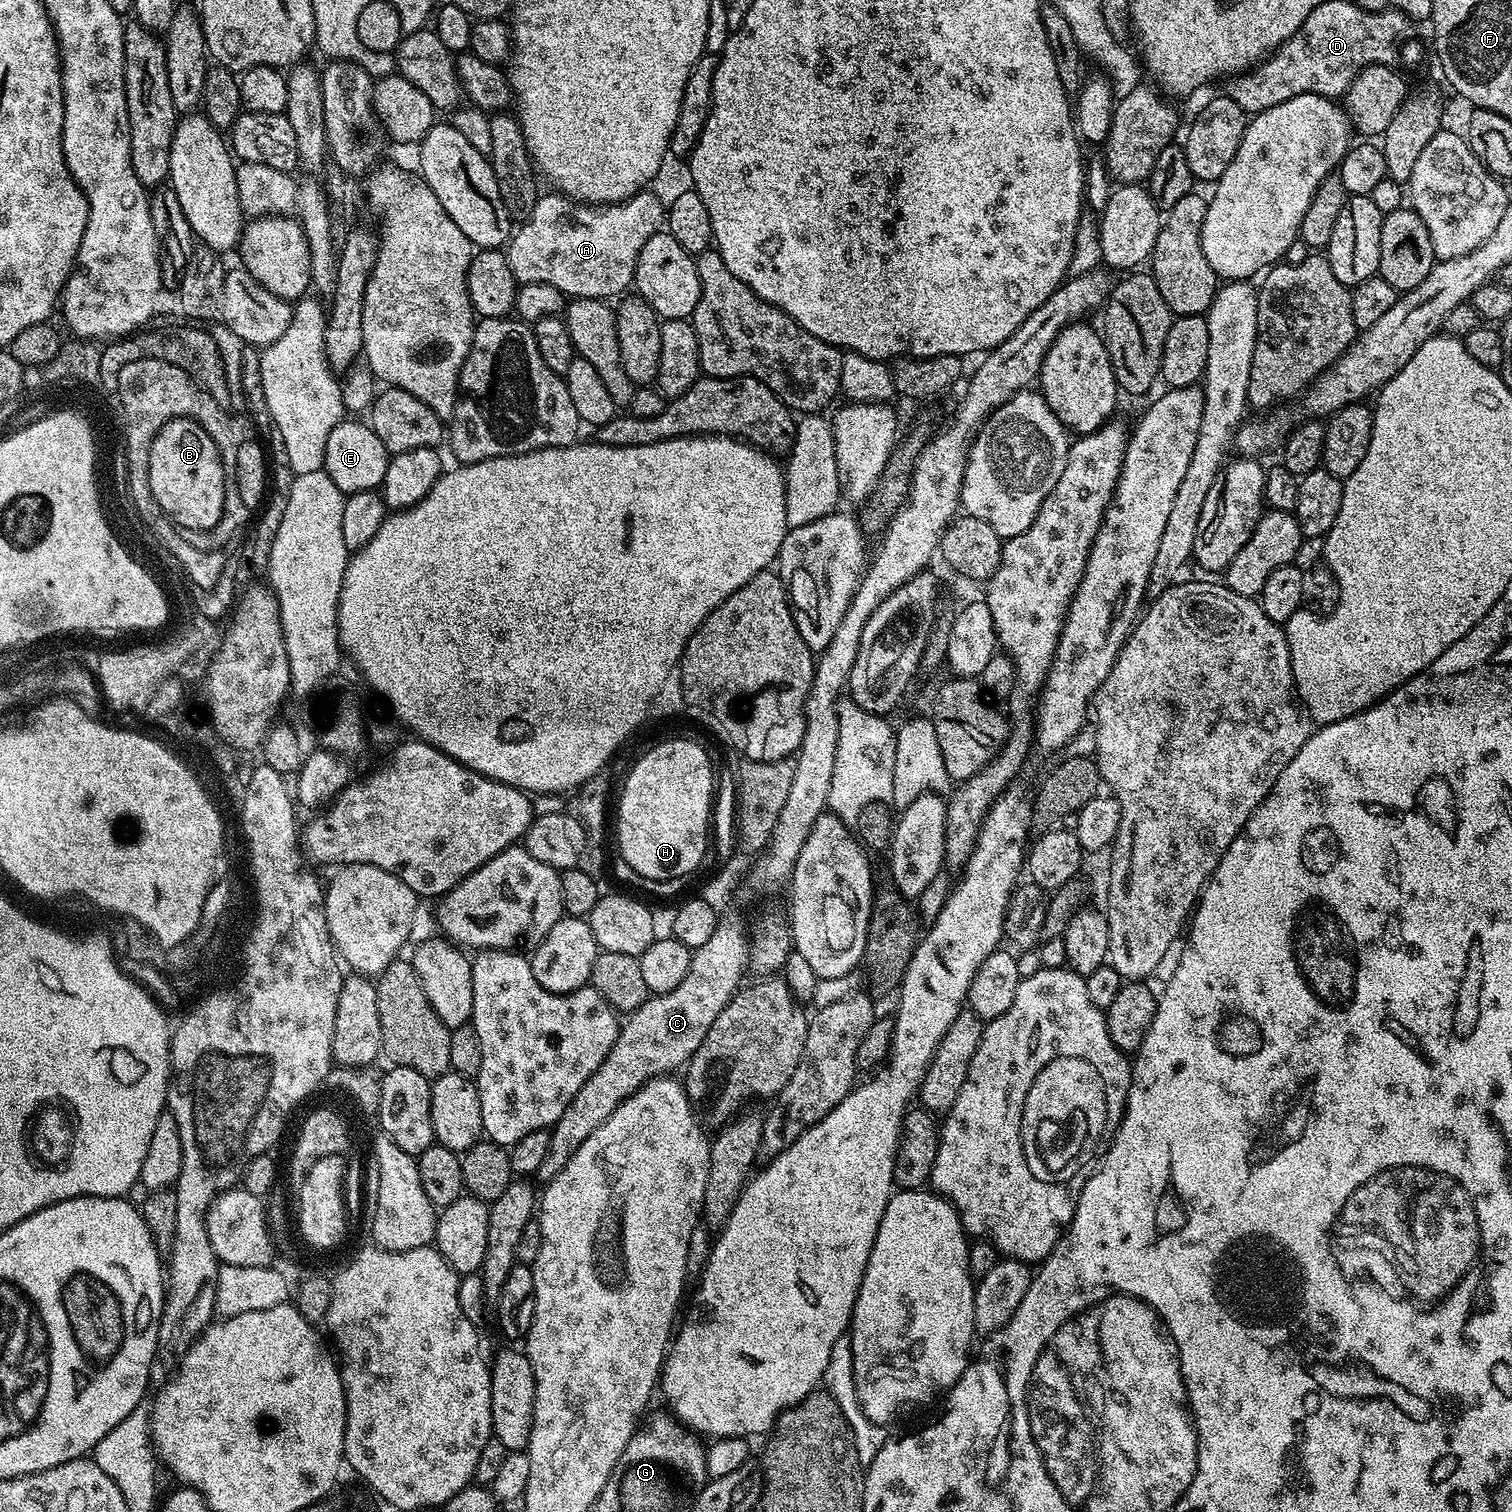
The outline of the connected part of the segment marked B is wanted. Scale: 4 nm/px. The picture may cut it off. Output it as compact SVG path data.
M174 418L158 430L150 446L150 489L158 506L176 525L190 531L209 531L222 518L226 469L218 450L198 422Z

